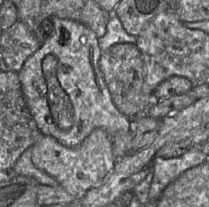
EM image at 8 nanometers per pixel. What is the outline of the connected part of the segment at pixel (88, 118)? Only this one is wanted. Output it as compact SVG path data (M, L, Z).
M56 16L50 17L51 22L53 22L53 29L51 33L44 38L44 41L41 43L38 50L36 50L31 56L27 58L25 63L23 64L23 67L18 72L19 80L21 82L22 87L22 93L25 98L27 107L36 122L36 125L38 126L40 132L43 135L52 136L55 139L57 139L60 143L67 147L77 147L82 143L82 141L96 128L102 128L112 137L115 133L118 131L133 131L133 120L129 118L128 116L122 114L115 104L112 101L112 97L110 94L110 91L106 85L106 82L104 80L103 74L100 70L99 66L99 60L101 56L101 49L99 46L99 38L95 34L94 31L92 31L89 27L86 25L71 20L71 19L61 19Z

